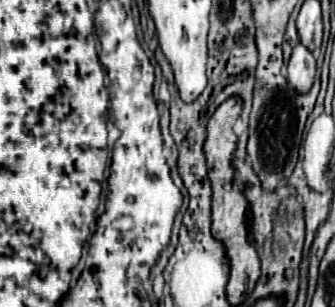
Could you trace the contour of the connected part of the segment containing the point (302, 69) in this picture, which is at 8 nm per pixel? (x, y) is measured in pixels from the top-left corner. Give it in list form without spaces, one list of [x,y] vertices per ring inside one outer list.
[[[299,43],[293,49],[287,71],[287,83],[295,89],[295,93],[307,93],[315,79],[315,57]]]

